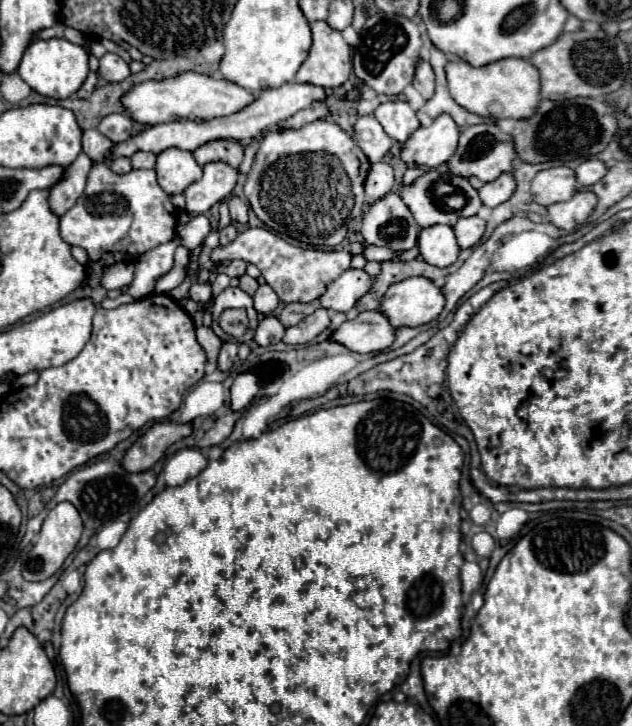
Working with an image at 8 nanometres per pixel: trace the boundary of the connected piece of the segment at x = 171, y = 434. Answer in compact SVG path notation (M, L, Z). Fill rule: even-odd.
M154 423L144 435L140 435L124 453L120 459L122 469L130 473L142 473L148 471L162 455L164 451L188 437L192 433L192 425L176 425L176 423Z

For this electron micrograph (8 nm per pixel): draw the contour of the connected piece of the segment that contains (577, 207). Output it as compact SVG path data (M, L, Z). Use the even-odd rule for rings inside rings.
M578 191L572 199L564 203L554 203L548 207L548 221L560 229L572 231L582 225L594 211L598 199L592 191Z

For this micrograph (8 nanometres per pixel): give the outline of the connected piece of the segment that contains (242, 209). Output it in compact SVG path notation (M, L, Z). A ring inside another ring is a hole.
M232 197L228 203L228 209L230 209L230 219L234 225L240 225L240 227L248 225L248 205L242 199Z

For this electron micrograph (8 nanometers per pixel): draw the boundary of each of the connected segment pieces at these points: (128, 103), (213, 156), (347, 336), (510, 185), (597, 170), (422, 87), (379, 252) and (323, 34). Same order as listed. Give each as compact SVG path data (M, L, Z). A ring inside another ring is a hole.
M190 71L170 79L146 81L146 83L134 85L120 99L128 117L140 125L158 125L168 121L196 121L196 119L210 121L216 117L232 115L252 101L254 97L244 87L238 87L236 83L230 83L226 79L212 79L208 75L190 73Z
M216 139L194 149L194 159L198 161L198 165L206 165L210 161L224 161L238 169L242 157L244 157L244 147L234 139Z
M364 311L356 319L342 323L332 339L356 353L380 353L394 343L396 331L382 311Z
M502 173L496 181L484 183L484 187L478 193L486 207L496 207L496 205L508 201L512 197L514 189L516 189L516 183L514 183L512 173Z
M586 159L584 163L580 163L576 167L576 181L582 187L590 187L590 185L598 183L606 175L606 171L608 171L608 167L600 159Z
M420 61L416 65L416 77L412 83L424 99L430 99L434 95L434 71L428 61Z
M368 247L364 251L366 259L368 261L390 261L390 259L396 259L398 255L402 255L404 251L390 251L386 247Z
M326 21L312 23L312 49L296 73L296 83L336 89L352 73L352 47Z

